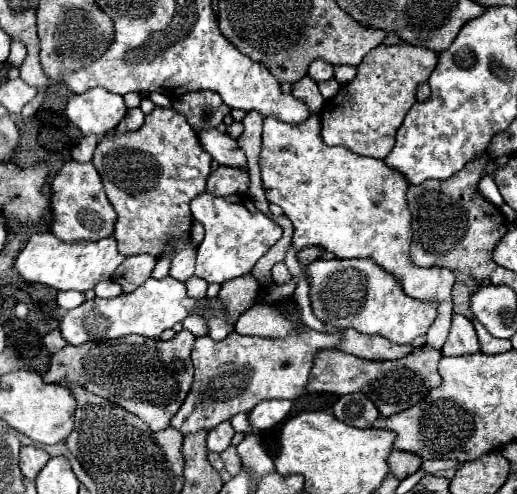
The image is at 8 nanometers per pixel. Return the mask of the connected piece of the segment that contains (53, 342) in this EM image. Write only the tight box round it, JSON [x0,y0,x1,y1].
[44,330,68,354]

